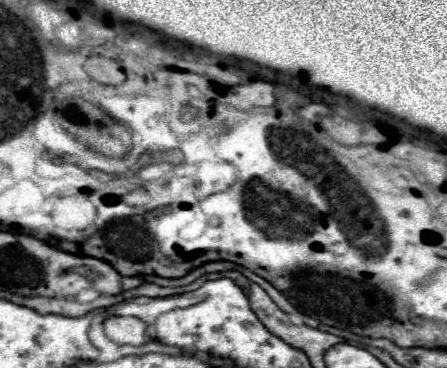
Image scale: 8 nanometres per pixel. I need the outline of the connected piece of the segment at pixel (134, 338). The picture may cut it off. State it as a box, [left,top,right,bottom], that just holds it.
[103,317,152,345]

